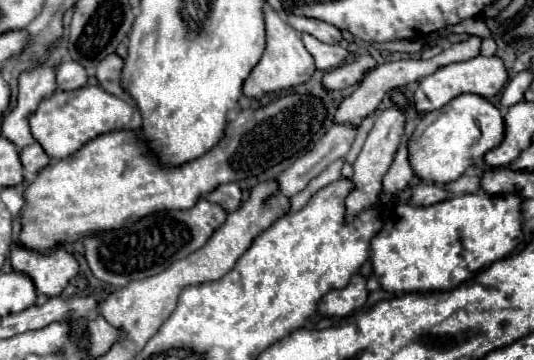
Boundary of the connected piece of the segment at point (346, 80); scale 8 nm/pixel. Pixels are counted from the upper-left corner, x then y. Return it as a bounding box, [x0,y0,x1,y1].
[323,54,377,90]

